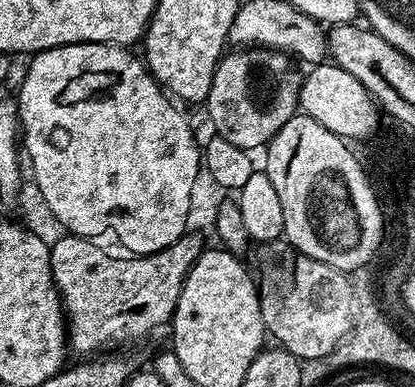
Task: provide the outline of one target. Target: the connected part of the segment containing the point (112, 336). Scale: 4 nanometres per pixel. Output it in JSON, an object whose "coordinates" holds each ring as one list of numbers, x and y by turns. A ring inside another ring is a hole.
{"coordinates":[[61,235,65,237,61,237,56,242,55,240,52,242,49,258,51,259,51,267,53,268,53,278,57,283,57,290,61,292,61,304,64,308,65,315,67,318,67,341,71,346,72,352,73,349,77,353,93,353,89,355,101,355,106,351,113,351,116,345,125,345,128,341,137,341,140,337,145,337,148,335,152,329,157,329,161,324,168,322,174,311,177,309,177,300,179,299,179,295,183,291,183,287,185,286,185,280,187,279,187,275,191,271,191,267,197,264,198,261,202,260,203,253,201,253,201,241,200,236,197,235,186,235,184,237,180,237,177,242,171,247,167,247,163,251,159,251,158,253,146,253,144,255,120,255,121,257,113,258,111,254,104,253,103,250,97,249,98,242,96,240,87,238,87,237,74,237,72,235],[115,291,115,304,109,299,112,297]]}

